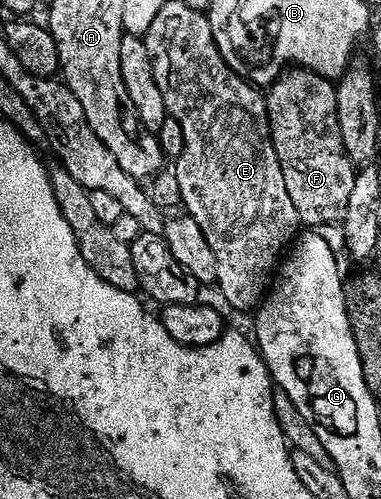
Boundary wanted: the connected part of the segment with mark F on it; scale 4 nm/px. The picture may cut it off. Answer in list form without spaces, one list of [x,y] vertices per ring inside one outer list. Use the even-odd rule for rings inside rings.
[[[290,67],[269,86],[265,98],[270,134],[299,222],[306,227],[345,222],[348,203],[352,199],[356,166],[347,155],[344,139],[340,135],[335,82],[310,69]]]

